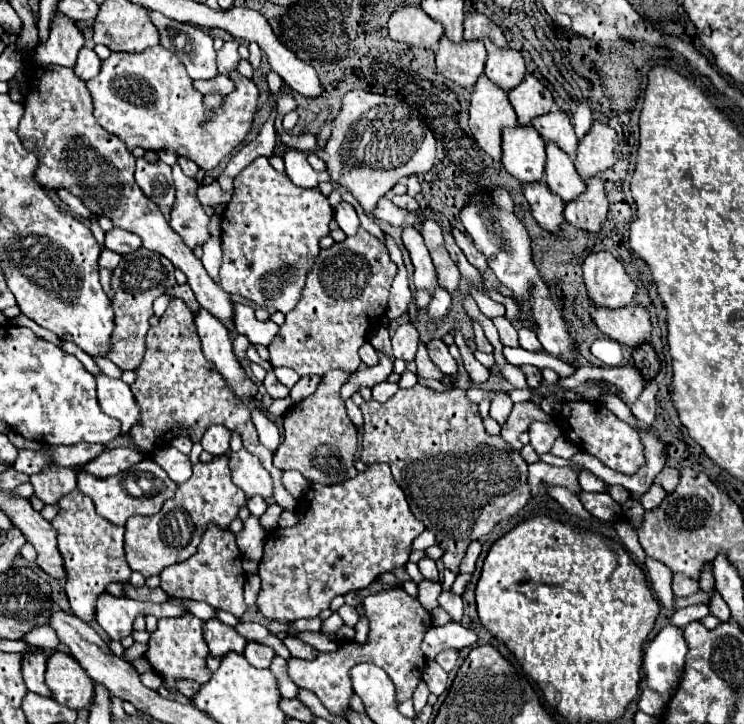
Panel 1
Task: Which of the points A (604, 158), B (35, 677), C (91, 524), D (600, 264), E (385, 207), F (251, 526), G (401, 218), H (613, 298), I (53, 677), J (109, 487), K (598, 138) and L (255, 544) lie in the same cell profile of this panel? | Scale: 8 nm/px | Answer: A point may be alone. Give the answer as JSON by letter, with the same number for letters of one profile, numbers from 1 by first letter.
{"A":1,"B":2,"C":3,"D":4,"E":5,"F":6,"G":5,"H":4,"I":7,"J":8,"K":1,"L":6}

